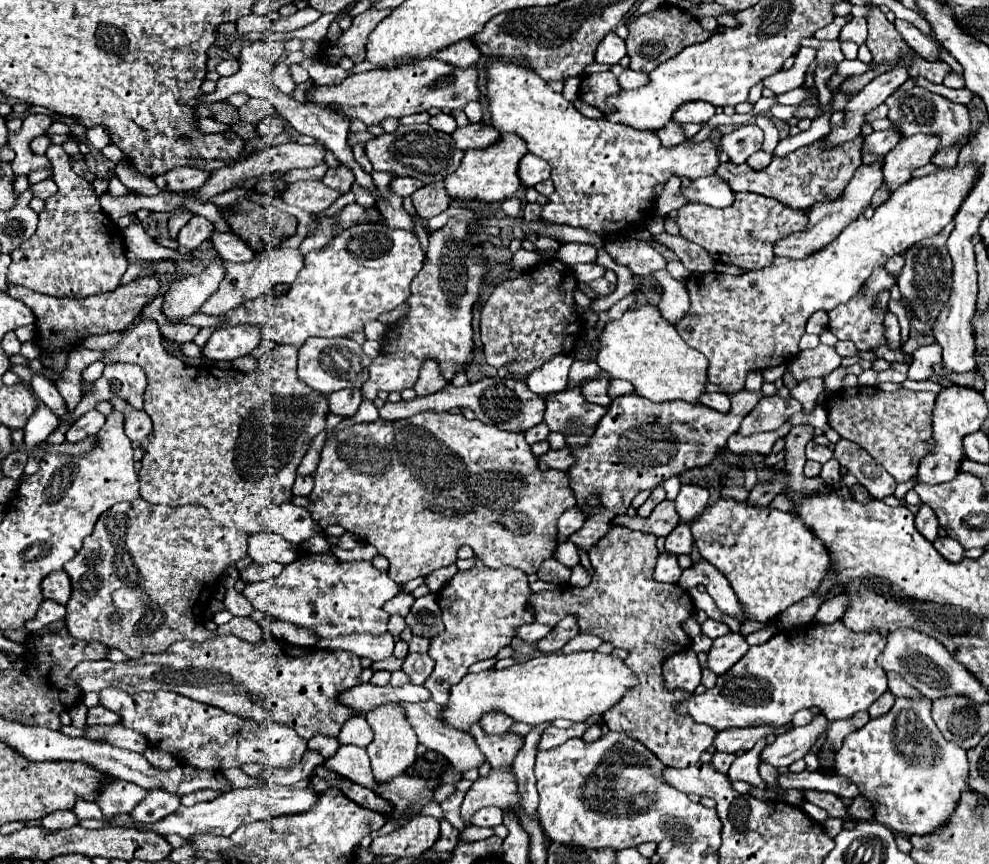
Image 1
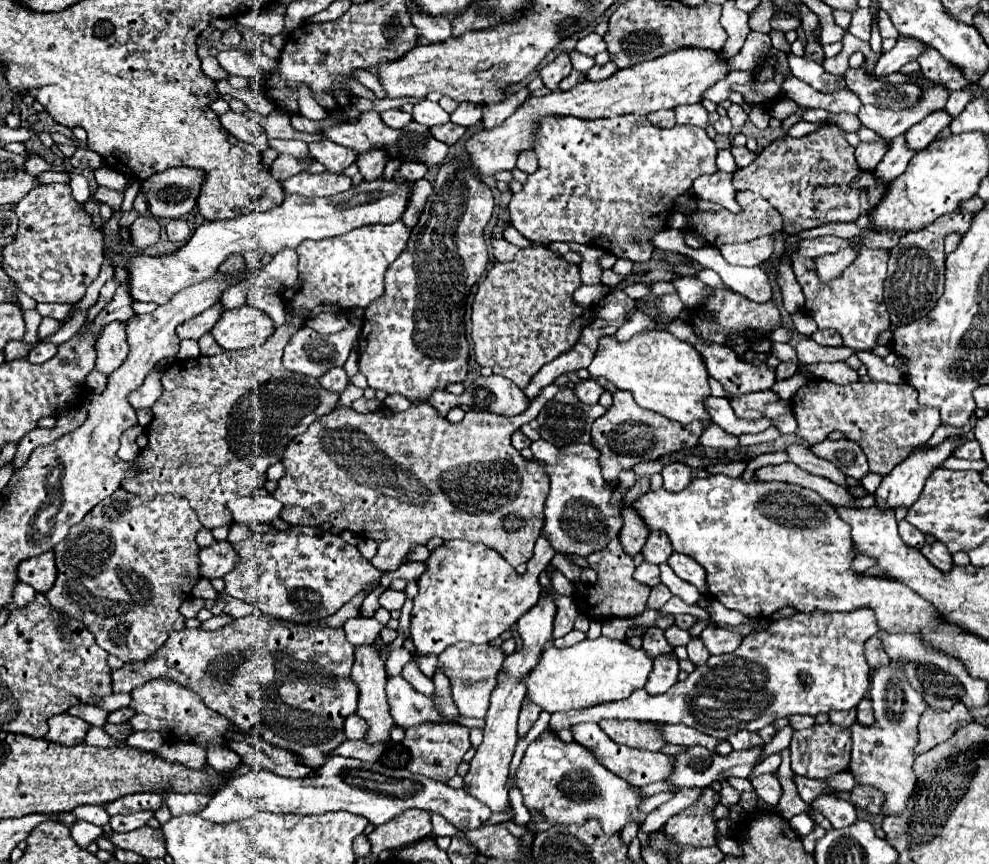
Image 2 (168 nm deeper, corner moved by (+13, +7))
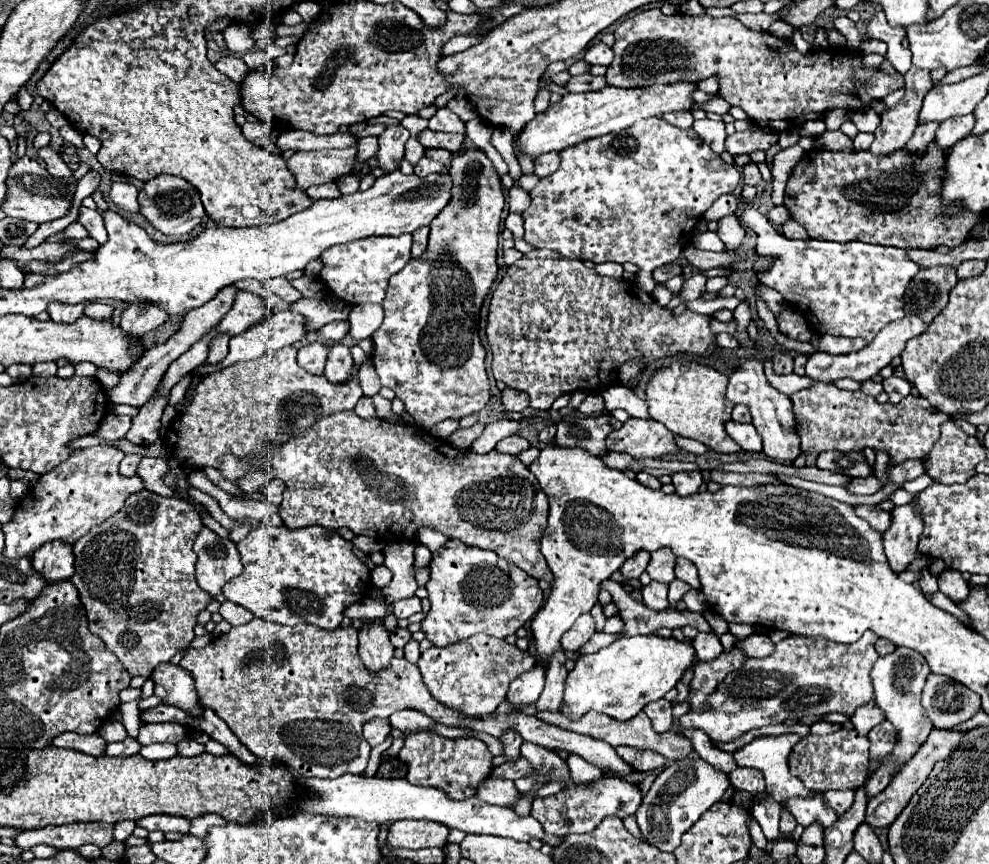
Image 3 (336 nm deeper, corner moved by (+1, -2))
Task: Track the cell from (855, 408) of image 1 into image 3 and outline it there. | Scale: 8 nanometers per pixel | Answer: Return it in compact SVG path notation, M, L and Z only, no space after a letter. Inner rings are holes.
M815 383L807 389L793 393L793 415L801 449L807 453L821 451L863 451L865 447L883 449L887 455L901 463L905 459L921 459L931 451L931 445L939 439L939 427L949 417L939 413L923 397L905 397L899 405L877 403L861 391L843 391L833 383Z

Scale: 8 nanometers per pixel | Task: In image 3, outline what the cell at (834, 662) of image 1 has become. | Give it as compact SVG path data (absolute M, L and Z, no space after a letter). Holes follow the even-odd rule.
M863 633L863 637L851 645L833 643L825 637L791 635L777 643L773 655L765 659L747 659L741 669L729 673L717 687L717 693L709 697L711 711L685 713L681 717L683 729L703 729L713 741L733 741L749 729L765 727L771 723L783 723L785 719L801 719L805 715L845 713L851 717L859 705L873 699L871 689L871 665L879 659L875 651L875 633Z

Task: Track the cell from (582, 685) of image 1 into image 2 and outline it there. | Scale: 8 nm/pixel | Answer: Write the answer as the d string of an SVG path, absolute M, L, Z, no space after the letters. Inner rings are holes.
M599 636L597 640L581 640L569 648L545 648L537 666L521 678L527 692L525 698L541 706L545 712L581 710L601 702L627 698L635 688L643 688L651 672L653 658L643 650L635 650L625 642Z

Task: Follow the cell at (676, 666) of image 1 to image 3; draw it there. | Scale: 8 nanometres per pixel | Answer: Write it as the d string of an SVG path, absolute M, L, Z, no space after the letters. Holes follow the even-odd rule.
M659 699L659 701L651 703L651 705L647 705L643 711L651 719L653 729L657 733L665 733L665 731L671 731L671 723L673 723L671 709L673 709L673 705L667 699Z

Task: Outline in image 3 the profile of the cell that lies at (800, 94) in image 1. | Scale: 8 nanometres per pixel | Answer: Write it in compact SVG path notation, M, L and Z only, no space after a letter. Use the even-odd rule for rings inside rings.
M713 97L711 101L705 101L705 103L693 103L691 111L695 109L703 109L703 111L709 111L709 113L717 113L717 115L723 115L729 111L729 103L725 103L721 97Z

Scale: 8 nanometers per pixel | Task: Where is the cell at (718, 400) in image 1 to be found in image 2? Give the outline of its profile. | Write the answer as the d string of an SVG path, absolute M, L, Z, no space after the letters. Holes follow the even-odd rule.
M707 396L703 400L711 420L715 424L719 424L723 430L727 430L729 434L741 436L741 434L757 434L767 430L773 422L769 418L759 418L759 420L739 420L729 404L727 398L717 398L717 396Z

